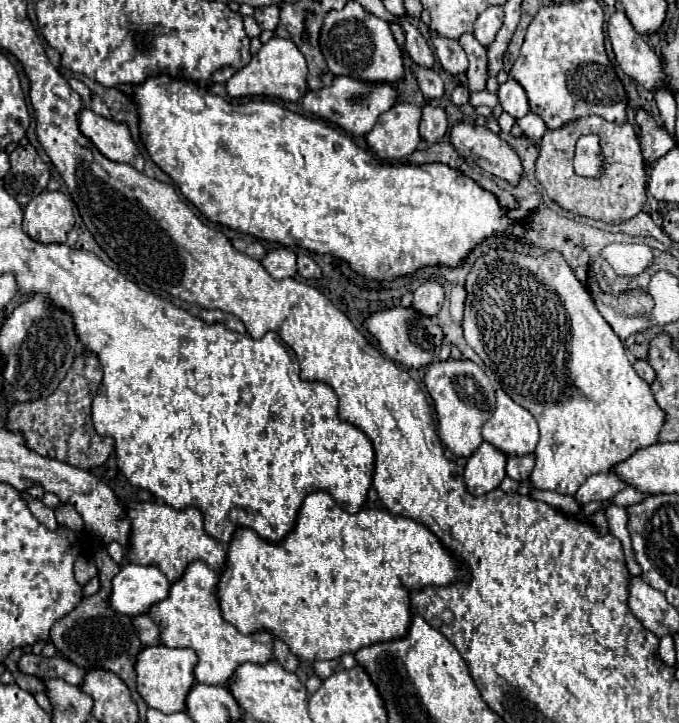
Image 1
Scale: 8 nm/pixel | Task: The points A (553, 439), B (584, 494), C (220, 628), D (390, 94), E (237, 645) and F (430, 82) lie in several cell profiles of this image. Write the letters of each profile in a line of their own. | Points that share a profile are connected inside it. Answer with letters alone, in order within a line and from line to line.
A
B
C E
D
F

